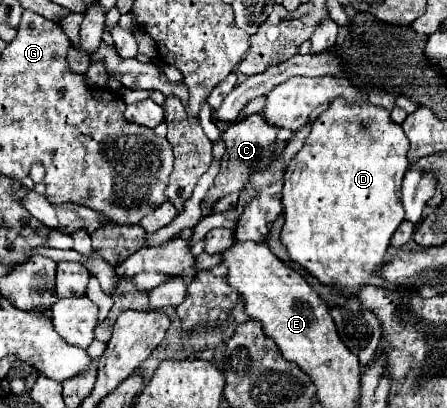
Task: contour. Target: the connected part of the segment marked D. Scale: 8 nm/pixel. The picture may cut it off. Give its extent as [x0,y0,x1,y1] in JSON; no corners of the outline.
[280,99,408,295]

